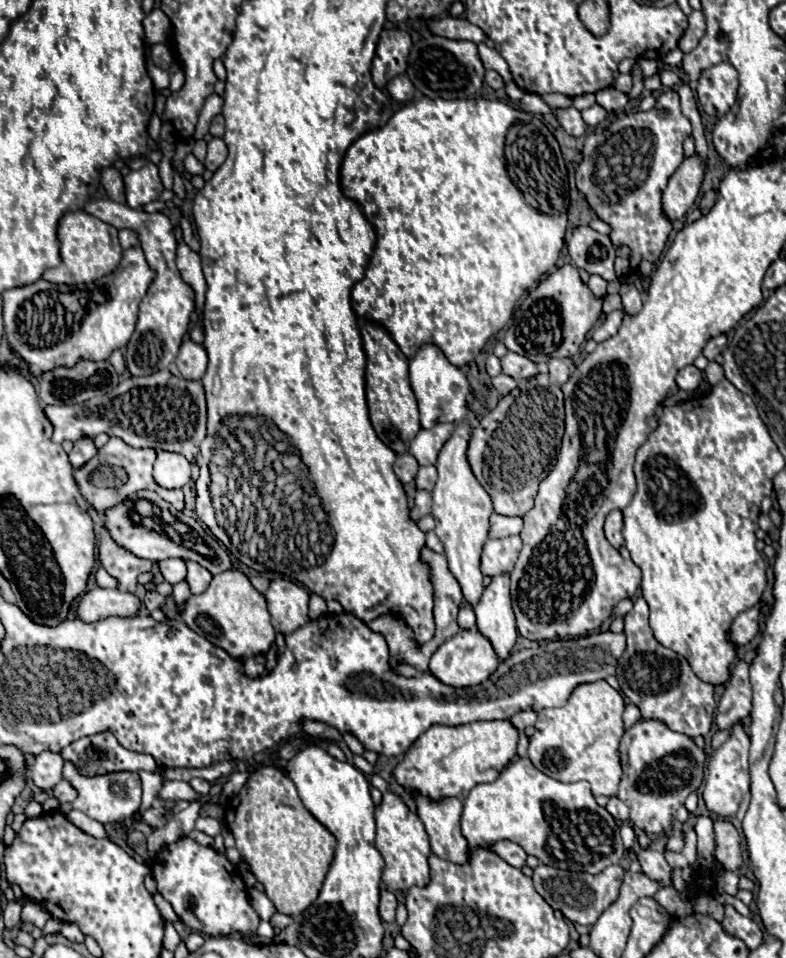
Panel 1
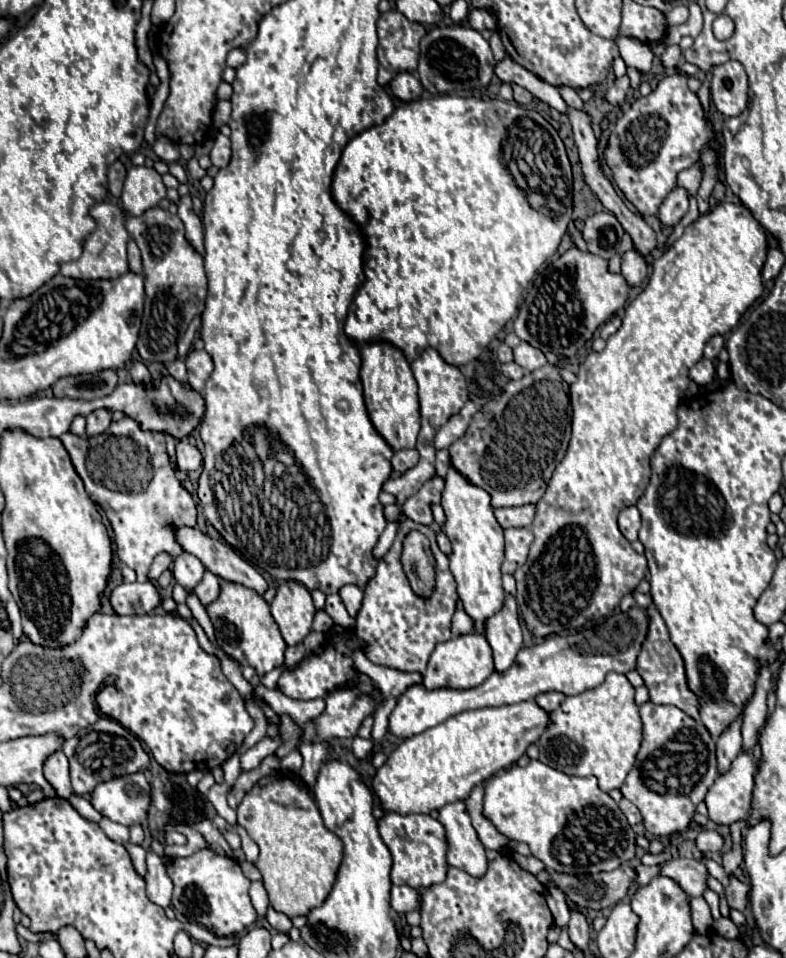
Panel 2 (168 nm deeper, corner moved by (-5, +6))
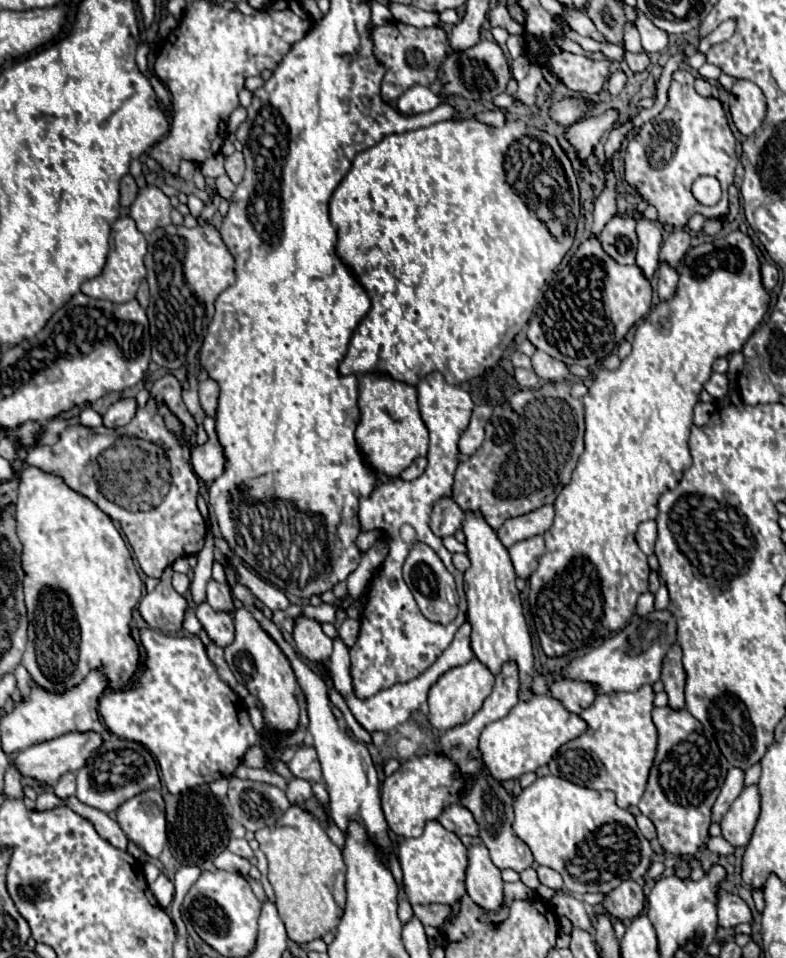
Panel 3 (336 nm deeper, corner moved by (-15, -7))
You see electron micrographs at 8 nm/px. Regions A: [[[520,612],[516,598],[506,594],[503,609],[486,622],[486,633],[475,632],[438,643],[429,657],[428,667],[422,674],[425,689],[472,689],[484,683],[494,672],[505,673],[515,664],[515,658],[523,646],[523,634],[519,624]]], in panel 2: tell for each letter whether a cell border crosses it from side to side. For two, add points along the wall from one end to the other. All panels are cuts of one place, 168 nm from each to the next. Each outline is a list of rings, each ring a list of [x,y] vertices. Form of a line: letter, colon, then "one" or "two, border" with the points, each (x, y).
A: two, border (484, 634), (483, 636), (492, 651), (495, 671)

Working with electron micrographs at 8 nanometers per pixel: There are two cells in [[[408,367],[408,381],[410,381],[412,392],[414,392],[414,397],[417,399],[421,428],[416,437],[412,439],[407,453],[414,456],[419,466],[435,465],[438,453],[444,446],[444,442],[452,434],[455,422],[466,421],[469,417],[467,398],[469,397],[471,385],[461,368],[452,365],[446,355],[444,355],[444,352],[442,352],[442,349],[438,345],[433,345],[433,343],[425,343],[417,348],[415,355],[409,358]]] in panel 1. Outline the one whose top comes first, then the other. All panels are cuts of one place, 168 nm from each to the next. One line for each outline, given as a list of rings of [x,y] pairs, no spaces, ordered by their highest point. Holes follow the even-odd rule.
[[[433,343],[422,344],[415,350],[415,355],[409,358],[408,367],[408,381],[410,381],[412,392],[414,392],[414,397],[417,399],[421,428],[431,429],[432,426],[438,423],[455,424],[455,422],[463,422],[468,419],[467,398],[471,390],[469,379],[466,378],[461,368],[452,365],[448,361],[448,358],[438,345],[433,345]]]
[[[438,423],[431,429],[420,428],[412,439],[407,453],[414,456],[419,466],[435,465],[437,456],[454,429],[452,423]]]

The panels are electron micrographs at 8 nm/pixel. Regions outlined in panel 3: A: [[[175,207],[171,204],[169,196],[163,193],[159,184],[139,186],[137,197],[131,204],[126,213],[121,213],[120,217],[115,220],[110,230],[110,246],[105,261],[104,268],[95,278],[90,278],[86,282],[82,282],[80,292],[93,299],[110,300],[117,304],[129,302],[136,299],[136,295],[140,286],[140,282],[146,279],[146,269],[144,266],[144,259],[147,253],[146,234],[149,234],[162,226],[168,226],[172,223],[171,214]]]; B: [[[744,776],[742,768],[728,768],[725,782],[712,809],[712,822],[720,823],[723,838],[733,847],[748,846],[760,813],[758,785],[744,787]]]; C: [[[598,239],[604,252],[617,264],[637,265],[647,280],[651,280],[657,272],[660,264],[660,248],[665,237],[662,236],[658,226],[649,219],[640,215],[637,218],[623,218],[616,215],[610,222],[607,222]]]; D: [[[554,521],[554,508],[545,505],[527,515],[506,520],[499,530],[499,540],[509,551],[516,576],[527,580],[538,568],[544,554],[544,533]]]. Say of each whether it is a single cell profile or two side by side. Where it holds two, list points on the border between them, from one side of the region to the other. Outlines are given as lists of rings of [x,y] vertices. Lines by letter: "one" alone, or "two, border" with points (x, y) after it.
A: two, border (126, 212), (134, 221), (136, 227), (145, 235)
B: two, border (744, 787), (721, 816), (720, 822)
C: two, border (636, 218), (637, 248), (634, 259), (635, 263)
D: two, border (542, 536), (539, 534), (521, 539), (508, 549)

